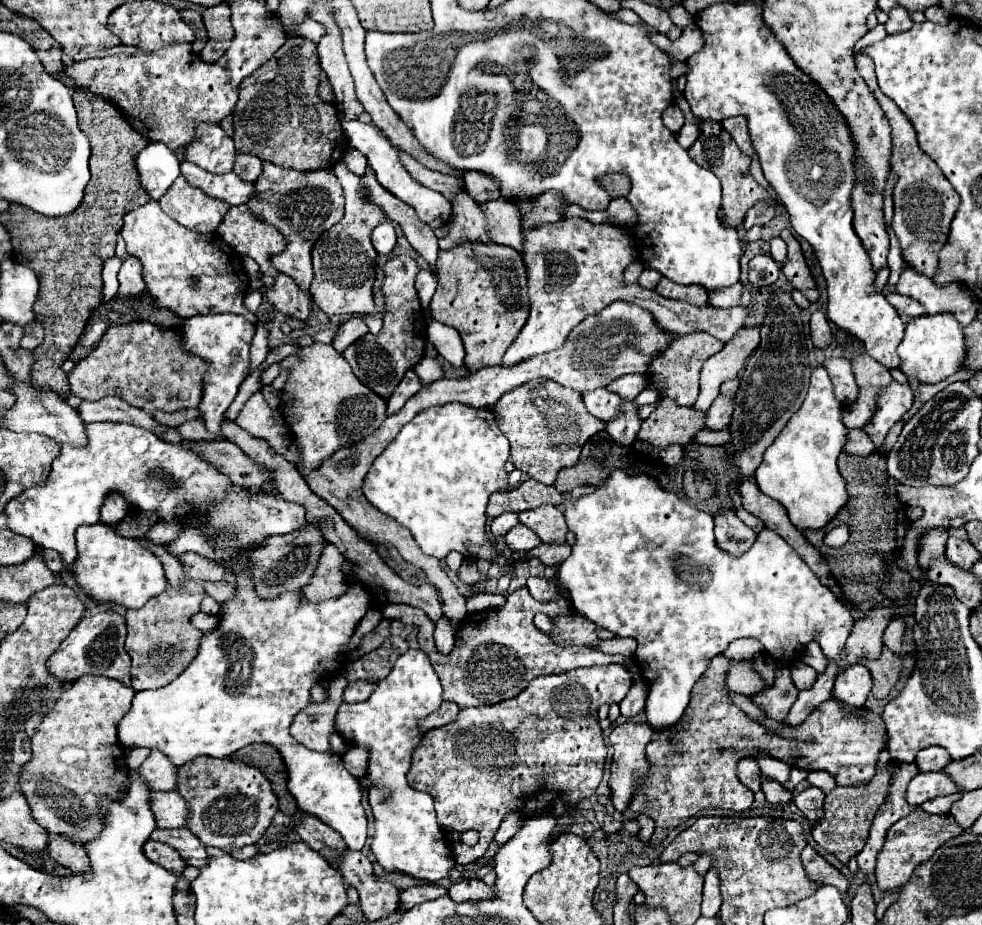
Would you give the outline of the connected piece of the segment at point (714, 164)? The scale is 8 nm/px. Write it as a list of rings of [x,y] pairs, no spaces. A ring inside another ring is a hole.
[[[701,121],[699,131],[701,131],[701,135],[689,147],[689,157],[695,163],[699,163],[701,167],[713,171],[721,179],[721,185],[723,185],[723,219],[721,219],[721,225],[737,229],[743,223],[743,217],[745,217],[747,209],[753,207],[757,201],[771,203],[771,195],[769,195],[767,189],[763,189],[751,177],[751,173],[749,173],[751,159],[739,151],[739,147],[731,139],[731,135],[727,135],[727,131],[721,127],[721,123],[717,123],[717,121]]]

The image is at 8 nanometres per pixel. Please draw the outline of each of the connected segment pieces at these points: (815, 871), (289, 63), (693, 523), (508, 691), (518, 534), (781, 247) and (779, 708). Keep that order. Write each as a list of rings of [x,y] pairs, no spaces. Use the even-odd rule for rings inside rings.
[[[807,845],[801,853],[801,861],[803,861],[803,867],[807,871],[807,875],[817,881],[817,883],[825,883],[825,885],[833,885],[837,887],[841,893],[847,893],[849,889],[849,879],[839,871],[835,869],[823,855],[819,855],[811,845]]]
[[[291,37],[261,69],[257,69],[239,87],[239,101],[233,109],[235,121],[235,151],[249,153],[259,159],[277,163],[285,169],[297,171],[317,171],[329,169],[337,159],[341,159],[349,147],[341,131],[341,117],[335,103],[327,103],[319,95],[321,87],[321,65],[317,57],[317,43],[305,37]]]
[[[615,471],[613,477],[609,475],[609,479],[591,495],[579,495],[577,499],[571,497],[569,493],[563,495],[563,503],[559,505],[563,515],[565,515],[565,521],[567,521],[567,527],[569,531],[575,533],[575,545],[573,545],[573,551],[571,555],[559,565],[559,573],[557,573],[557,579],[559,579],[559,585],[563,585],[573,601],[573,607],[579,615],[585,615],[589,621],[597,623],[599,627],[605,627],[609,629],[611,633],[617,633],[619,637],[633,637],[637,639],[639,647],[635,651],[635,657],[637,661],[641,663],[641,667],[645,667],[643,677],[651,683],[651,693],[647,695],[647,705],[645,705],[645,713],[647,713],[647,723],[653,727],[653,729],[667,729],[667,727],[673,727],[685,713],[687,709],[687,703],[689,703],[689,693],[691,693],[691,687],[695,685],[695,679],[703,675],[707,663],[711,657],[723,653],[723,649],[727,647],[727,643],[731,643],[733,639],[739,639],[739,637],[755,637],[763,643],[763,647],[769,651],[771,659],[773,661],[793,661],[795,655],[799,659],[799,655],[803,653],[805,645],[809,641],[817,641],[825,653],[827,659],[835,659],[839,663],[839,669],[847,667],[847,661],[841,659],[841,649],[845,647],[845,639],[849,637],[851,633],[851,625],[853,625],[853,611],[851,607],[847,607],[843,601],[839,601],[829,587],[821,585],[821,581],[817,579],[817,575],[807,567],[807,563],[787,545],[787,541],[783,537],[779,537],[777,533],[769,531],[769,529],[763,529],[759,535],[757,535],[757,541],[753,543],[753,547],[743,553],[741,557],[733,557],[729,555],[727,551],[723,551],[717,541],[715,541],[715,535],[713,535],[713,517],[705,511],[699,511],[691,505],[687,505],[685,501],[681,501],[675,493],[671,491],[665,491],[661,489],[651,477],[647,475],[625,475],[625,471]]]
[[[522,587],[508,595],[503,607],[487,609],[485,619],[463,619],[457,635],[455,647],[449,655],[441,655],[435,649],[435,624],[419,609],[404,604],[388,603],[383,608],[383,616],[387,619],[399,619],[405,625],[418,628],[417,641],[419,649],[427,653],[433,669],[437,671],[443,685],[443,699],[455,701],[459,707],[479,707],[493,705],[505,699],[515,697],[523,691],[531,679],[547,673],[567,671],[573,667],[589,667],[589,665],[607,665],[621,663],[625,665],[629,657],[625,655],[605,655],[593,645],[569,645],[563,647],[555,643],[547,633],[539,631],[533,625],[533,615],[543,611],[551,617],[561,615],[561,597],[553,601],[541,602],[534,599],[527,587]]]
[[[517,523],[505,535],[505,543],[513,553],[517,553],[517,551],[531,551],[533,547],[541,545],[541,539],[537,539],[537,535],[533,535],[533,531],[529,531],[529,527]]]
[[[773,237],[773,239],[769,241],[769,247],[771,247],[771,257],[773,257],[779,265],[785,265],[785,261],[787,261],[787,247],[785,247],[785,243],[783,243],[779,237]]]
[[[777,665],[775,675],[775,683],[767,691],[751,695],[751,701],[757,703],[757,707],[763,709],[771,719],[781,723],[781,721],[785,721],[799,691],[793,685],[789,669],[786,666]]]

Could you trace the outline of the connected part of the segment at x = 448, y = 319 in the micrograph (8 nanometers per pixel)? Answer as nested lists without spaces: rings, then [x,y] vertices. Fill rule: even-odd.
[[[463,243],[449,251],[439,251],[437,259],[439,287],[431,299],[431,315],[435,321],[455,327],[465,345],[465,367],[473,373],[483,367],[493,367],[501,363],[503,353],[517,339],[519,331],[529,317],[529,297],[527,297],[527,275],[525,263],[517,251],[505,245],[485,245],[485,243]]]

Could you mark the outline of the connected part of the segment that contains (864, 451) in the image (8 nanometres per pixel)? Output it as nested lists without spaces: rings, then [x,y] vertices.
[[[851,429],[847,445],[845,445],[843,451],[851,453],[851,455],[867,457],[867,455],[871,455],[875,451],[875,443],[873,443],[873,439],[863,429]]]

